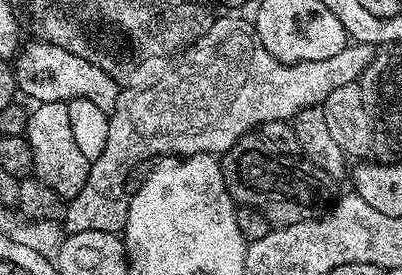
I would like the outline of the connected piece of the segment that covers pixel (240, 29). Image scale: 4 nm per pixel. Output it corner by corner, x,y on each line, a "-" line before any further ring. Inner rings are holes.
222,16
218,20
217,17
204,35
185,48
156,60
143,60
137,65
139,68
130,76
131,84
119,91
116,106
109,113
108,143
104,145
104,154
100,154
100,158
91,163
84,190
80,190
80,194
76,194
76,198
66,205
65,231
72,233
100,230
121,233
128,218
126,179
141,160
150,160
153,156
185,158
227,152
255,126
273,120
290,122
300,110
319,107
328,98
328,94
332,94
332,90
355,83
370,65
374,54
375,49
371,45
350,42
340,50
340,54
332,54
332,58
286,64
268,54
264,42
260,42
249,19

